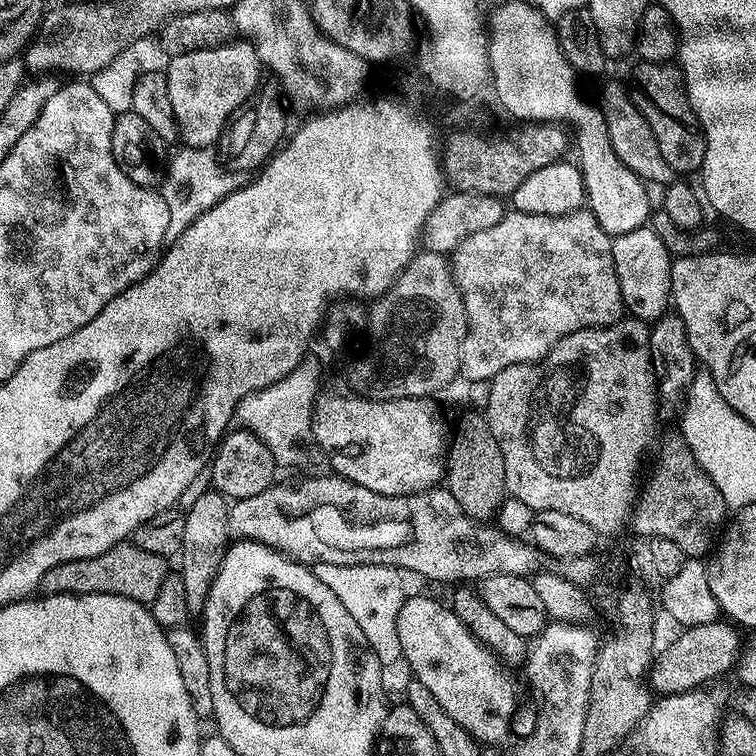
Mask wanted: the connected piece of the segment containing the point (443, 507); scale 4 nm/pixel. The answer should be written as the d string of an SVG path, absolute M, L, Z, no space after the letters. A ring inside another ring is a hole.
M327 474L328 476L308 476L305 480L300 480L297 484L280 484L281 482L273 483L271 488L262 490L262 494L254 494L250 498L242 498L241 500L231 501L230 507L228 509L228 531L231 533L236 540L253 540L259 544L264 544L267 548L273 548L276 552L281 552L284 556L289 556L291 560L296 560L300 564L306 564L309 566L315 566L318 564L333 564L334 566L386 566L387 568L399 568L401 573L409 574L408 572L417 572L420 576L425 576L428 580L437 580L440 584L448 584L447 586L455 585L457 582L479 582L490 578L494 574L514 574L515 576L527 576L529 577L540 565L540 560L542 561L542 553L535 544L531 542L525 542L520 538L513 538L508 536L506 533L500 531L496 526L491 526L487 523L475 520L469 514L466 514L465 510L462 510L462 507L458 506L457 499L454 498L452 493L448 492L447 487L437 486L434 488L427 488L424 492L415 492L414 494L406 494L405 496L387 496L386 494L378 494L374 490L366 490L366 486L358 486L354 482L350 482L345 478L345 476L337 476L335 474Z

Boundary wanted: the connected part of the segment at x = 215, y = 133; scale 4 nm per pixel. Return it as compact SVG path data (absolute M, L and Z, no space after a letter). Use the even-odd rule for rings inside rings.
M250 42L223 44L210 50L194 50L167 62L170 102L178 122L180 140L189 148L212 148L223 136L228 121L256 95L261 83L262 65Z

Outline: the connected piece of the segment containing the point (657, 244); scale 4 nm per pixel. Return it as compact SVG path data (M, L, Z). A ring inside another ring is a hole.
M645 226L642 228L635 228L630 230L626 234L621 236L612 237L612 253L614 254L614 270L618 274L618 286L622 290L622 298L624 299L624 306L629 317L635 318L637 320L643 320L645 322L655 322L660 319L661 316L665 315L666 308L664 308L664 300L666 304L666 297L670 292L670 271L668 272L668 262L670 262L669 252L662 244L662 240L659 238L658 234L655 233L655 230L651 226Z

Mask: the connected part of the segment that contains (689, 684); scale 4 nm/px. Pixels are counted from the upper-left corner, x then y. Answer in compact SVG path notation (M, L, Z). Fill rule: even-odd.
M720 618L702 626L684 628L681 631L681 636L661 656L659 653L658 659L651 665L650 680L654 688L654 683L656 683L657 689L655 688L655 691L665 696L678 694L679 692L689 692L691 688L703 688L711 685L711 680L716 680L719 676L726 675L727 672L731 673L735 669L742 653L742 642L740 646L740 636L736 632L740 633L735 623L725 622Z

